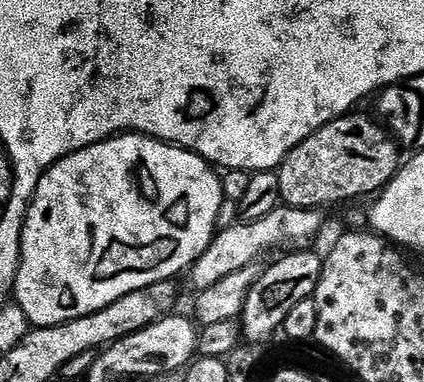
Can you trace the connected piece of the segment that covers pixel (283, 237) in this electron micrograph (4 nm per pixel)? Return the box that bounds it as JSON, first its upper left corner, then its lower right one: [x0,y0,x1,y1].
[189,205,324,290]

